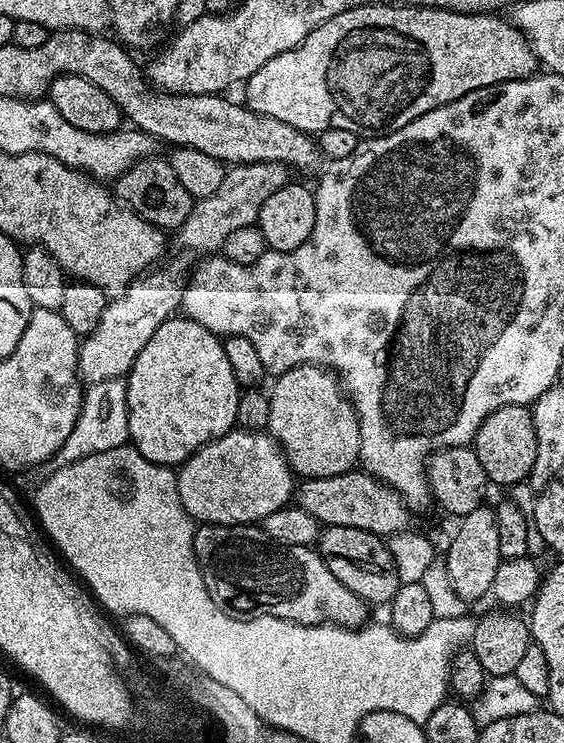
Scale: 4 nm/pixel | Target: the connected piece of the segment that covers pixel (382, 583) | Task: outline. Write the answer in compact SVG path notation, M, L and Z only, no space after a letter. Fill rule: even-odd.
M327 526L321 531L318 551L320 557L326 562L330 574L334 574L334 578L338 578L338 582L342 582L342 586L346 586L346 590L358 594L358 598L362 598L369 606L387 605L401 586L398 570L395 568L394 558L391 557L387 543L372 532L354 530L354 526Z

